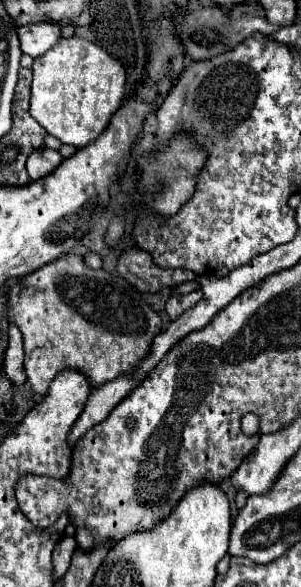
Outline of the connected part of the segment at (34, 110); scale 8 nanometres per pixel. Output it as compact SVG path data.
M59 39L47 53L35 59L31 69L31 115L61 143L79 149L89 145L109 127L111 117L121 107L127 73L115 57L87 39Z

